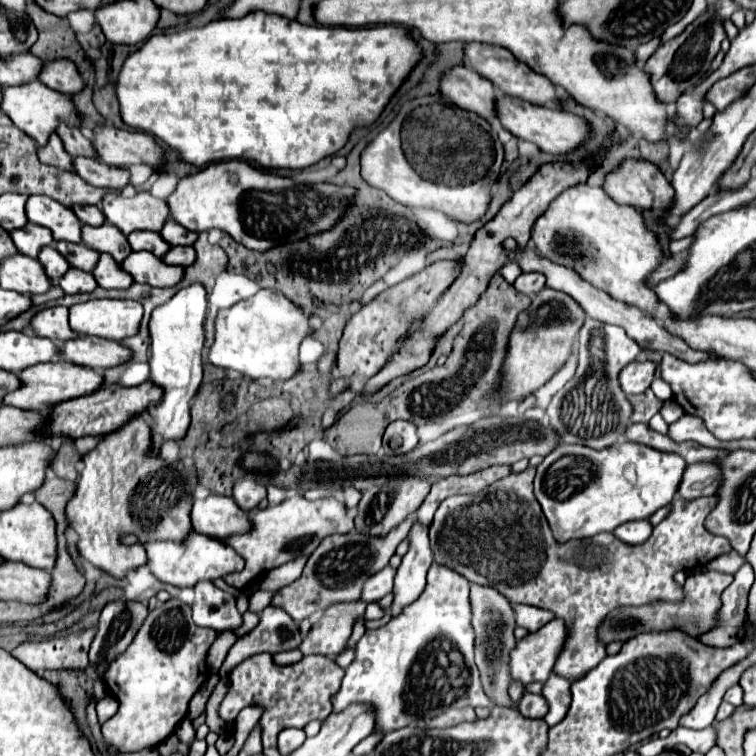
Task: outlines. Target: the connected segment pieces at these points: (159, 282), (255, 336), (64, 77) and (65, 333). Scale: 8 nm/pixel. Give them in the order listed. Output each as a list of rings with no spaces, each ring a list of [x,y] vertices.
[[[150,251],[130,253],[120,267],[132,275],[136,283],[148,283],[152,287],[172,287],[180,281],[184,267],[166,265],[162,259],[150,255]]]
[[[260,289],[254,297],[244,299],[228,309],[220,309],[214,321],[214,343],[208,349],[206,361],[214,367],[228,367],[236,369],[252,379],[290,379],[296,375],[296,361],[298,361],[298,345],[310,333],[310,323],[302,311],[294,307],[294,303],[284,297],[280,291]]]
[[[70,59],[44,61],[42,69],[38,73],[38,81],[44,83],[46,87],[60,91],[60,93],[66,93],[66,95],[74,95],[84,87],[80,73]]]
[[[48,307],[38,311],[32,321],[30,329],[38,337],[48,337],[56,343],[62,343],[62,339],[70,339],[74,331],[70,331],[70,325],[66,323],[66,311],[68,307]]]

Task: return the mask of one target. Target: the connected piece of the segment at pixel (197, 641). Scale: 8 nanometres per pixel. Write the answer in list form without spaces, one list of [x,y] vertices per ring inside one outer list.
[[[178,599],[156,605],[128,649],[120,653],[104,673],[108,691],[118,699],[120,709],[102,725],[102,735],[106,743],[114,743],[122,753],[156,747],[172,735],[178,723],[188,715],[192,695],[210,675],[206,653],[216,639],[216,631],[210,627],[198,629],[194,623],[188,623],[188,613],[190,607]]]

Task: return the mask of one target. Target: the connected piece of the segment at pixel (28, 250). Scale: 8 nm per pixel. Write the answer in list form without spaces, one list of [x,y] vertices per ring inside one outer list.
[[[26,223],[24,227],[10,231],[10,237],[16,249],[28,257],[36,257],[42,247],[52,243],[50,231],[46,231],[46,227],[38,227],[36,223]]]

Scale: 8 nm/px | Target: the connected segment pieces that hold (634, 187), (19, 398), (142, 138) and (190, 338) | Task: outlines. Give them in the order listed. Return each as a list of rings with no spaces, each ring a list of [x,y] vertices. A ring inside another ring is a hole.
[[[632,157],[622,159],[622,163],[616,169],[612,169],[610,173],[604,175],[602,189],[606,191],[606,195],[616,199],[618,203],[626,203],[636,209],[652,209],[652,211],[666,211],[670,207],[672,195],[674,195],[674,189],[670,187],[670,183],[664,179],[662,171],[654,163],[650,163],[646,159],[632,159]]]
[[[56,361],[56,363],[38,363],[32,367],[26,367],[18,373],[20,387],[6,393],[2,399],[2,405],[12,405],[18,409],[30,409],[36,413],[46,413],[54,403],[74,399],[78,395],[86,395],[90,391],[96,391],[102,385],[102,375],[96,373],[94,369],[80,367],[74,363],[66,361]]]
[[[98,123],[94,127],[92,145],[96,155],[110,165],[128,167],[134,163],[146,163],[150,167],[160,165],[162,149],[156,141],[142,131],[124,131],[108,123]]]
[[[192,283],[180,289],[168,303],[156,307],[150,317],[150,381],[158,385],[164,395],[160,405],[148,409],[152,417],[152,447],[150,457],[158,457],[164,441],[180,441],[190,427],[190,399],[202,383],[202,347],[204,347],[204,319],[208,311],[208,291],[202,283]]]

